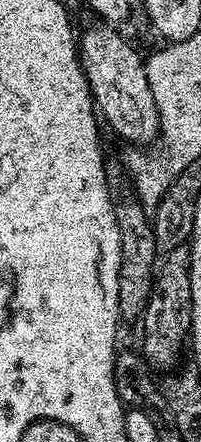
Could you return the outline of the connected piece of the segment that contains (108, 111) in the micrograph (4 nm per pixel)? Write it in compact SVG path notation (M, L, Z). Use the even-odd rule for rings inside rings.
M105 22L90 28L80 36L80 59L82 73L94 98L94 107L101 119L110 123L110 128L118 136L123 136L130 144L150 144L159 139L158 111L156 98L152 98L152 86L148 86L148 74L143 53L138 53L117 27Z

